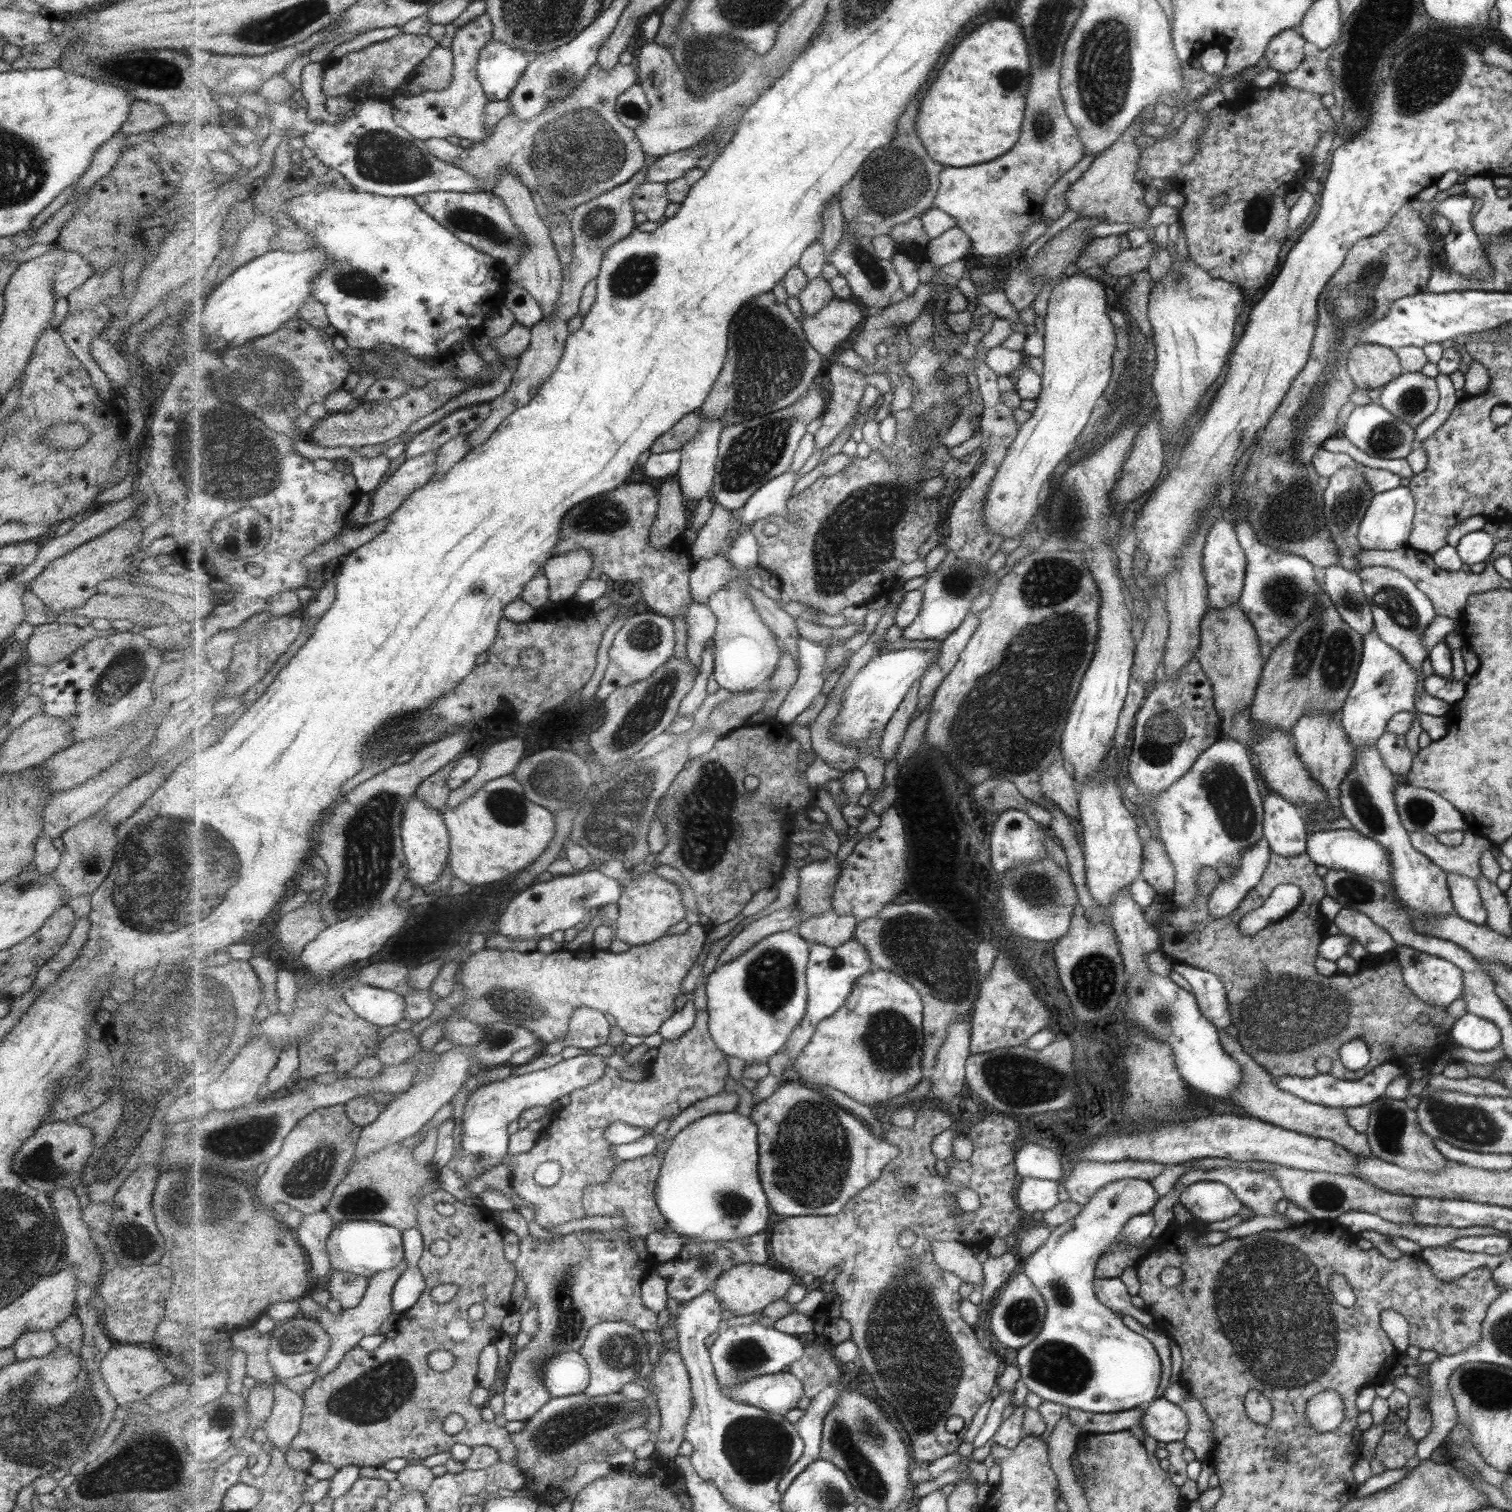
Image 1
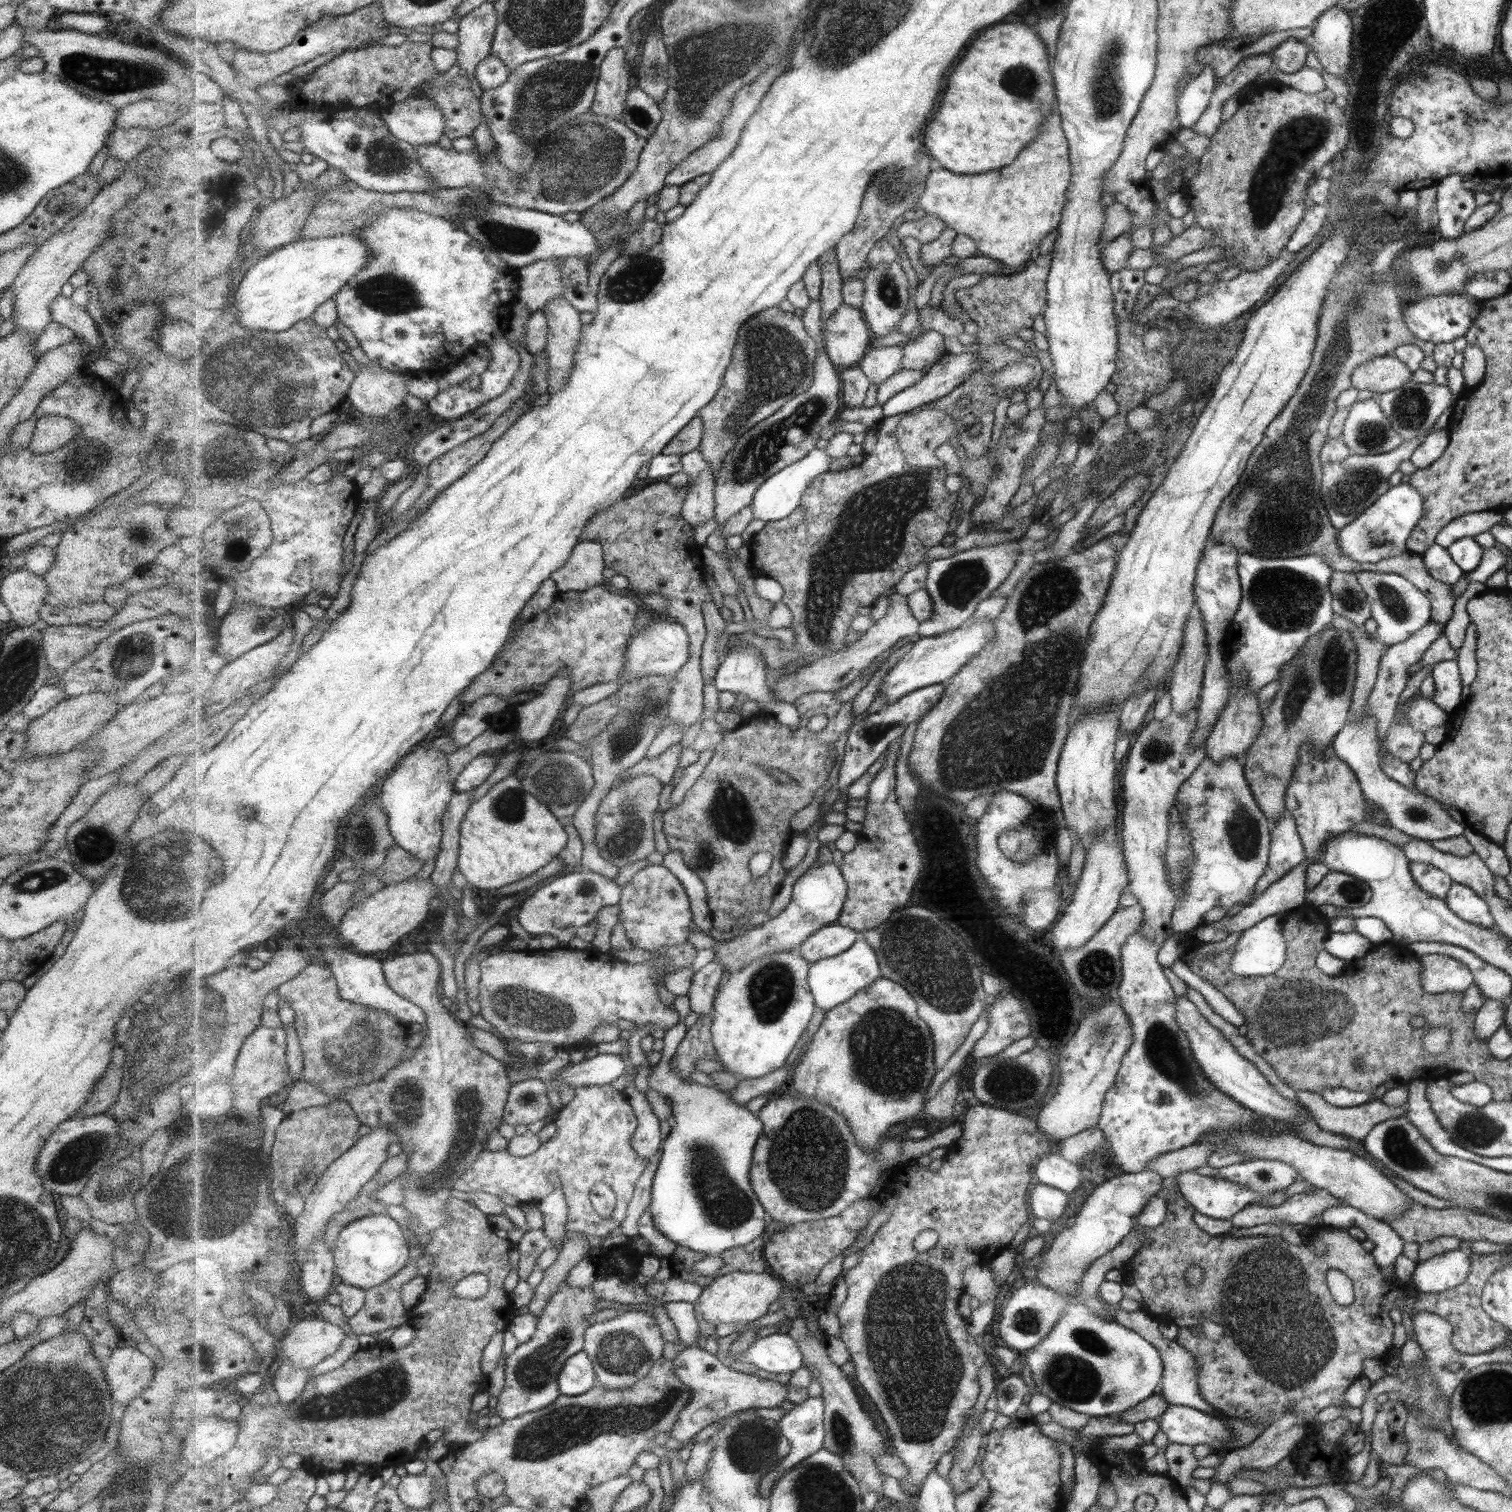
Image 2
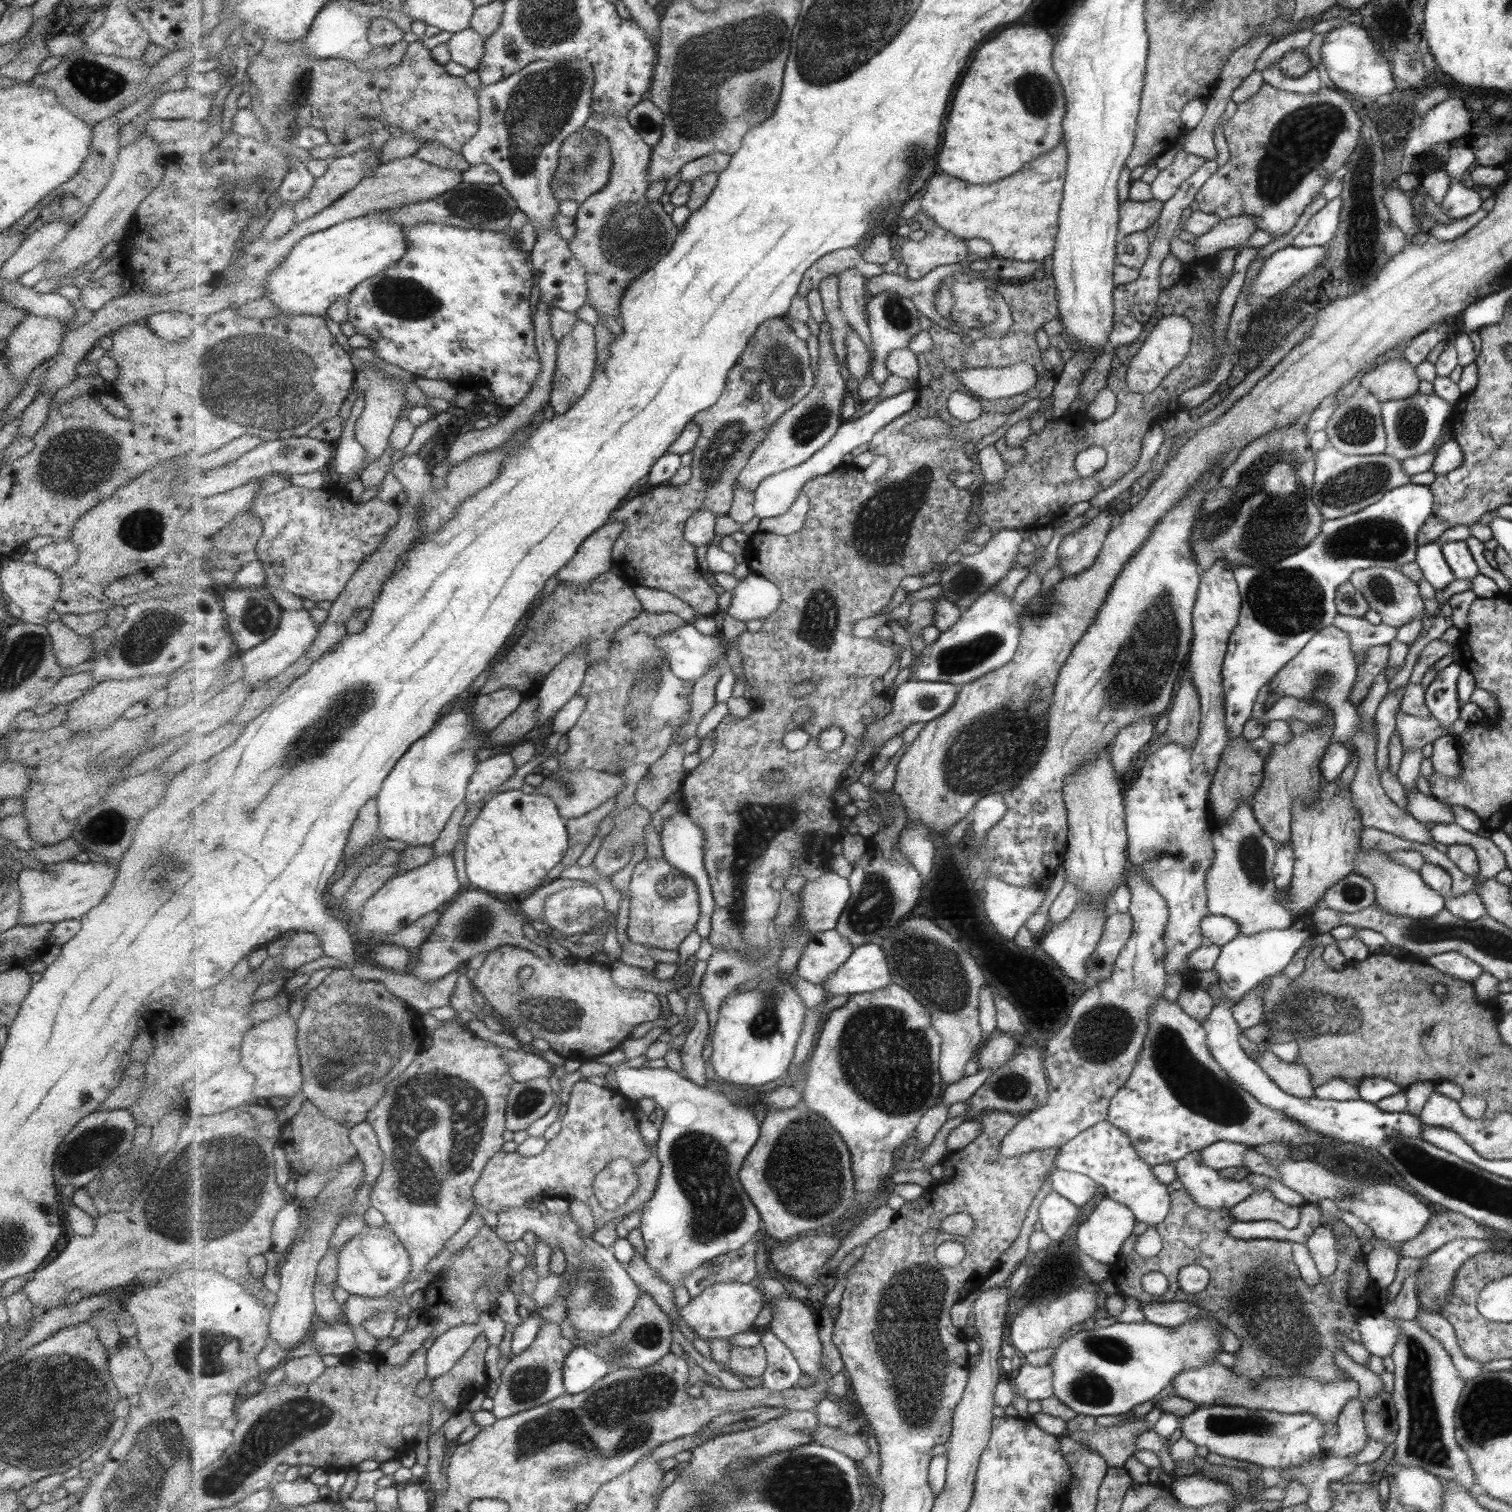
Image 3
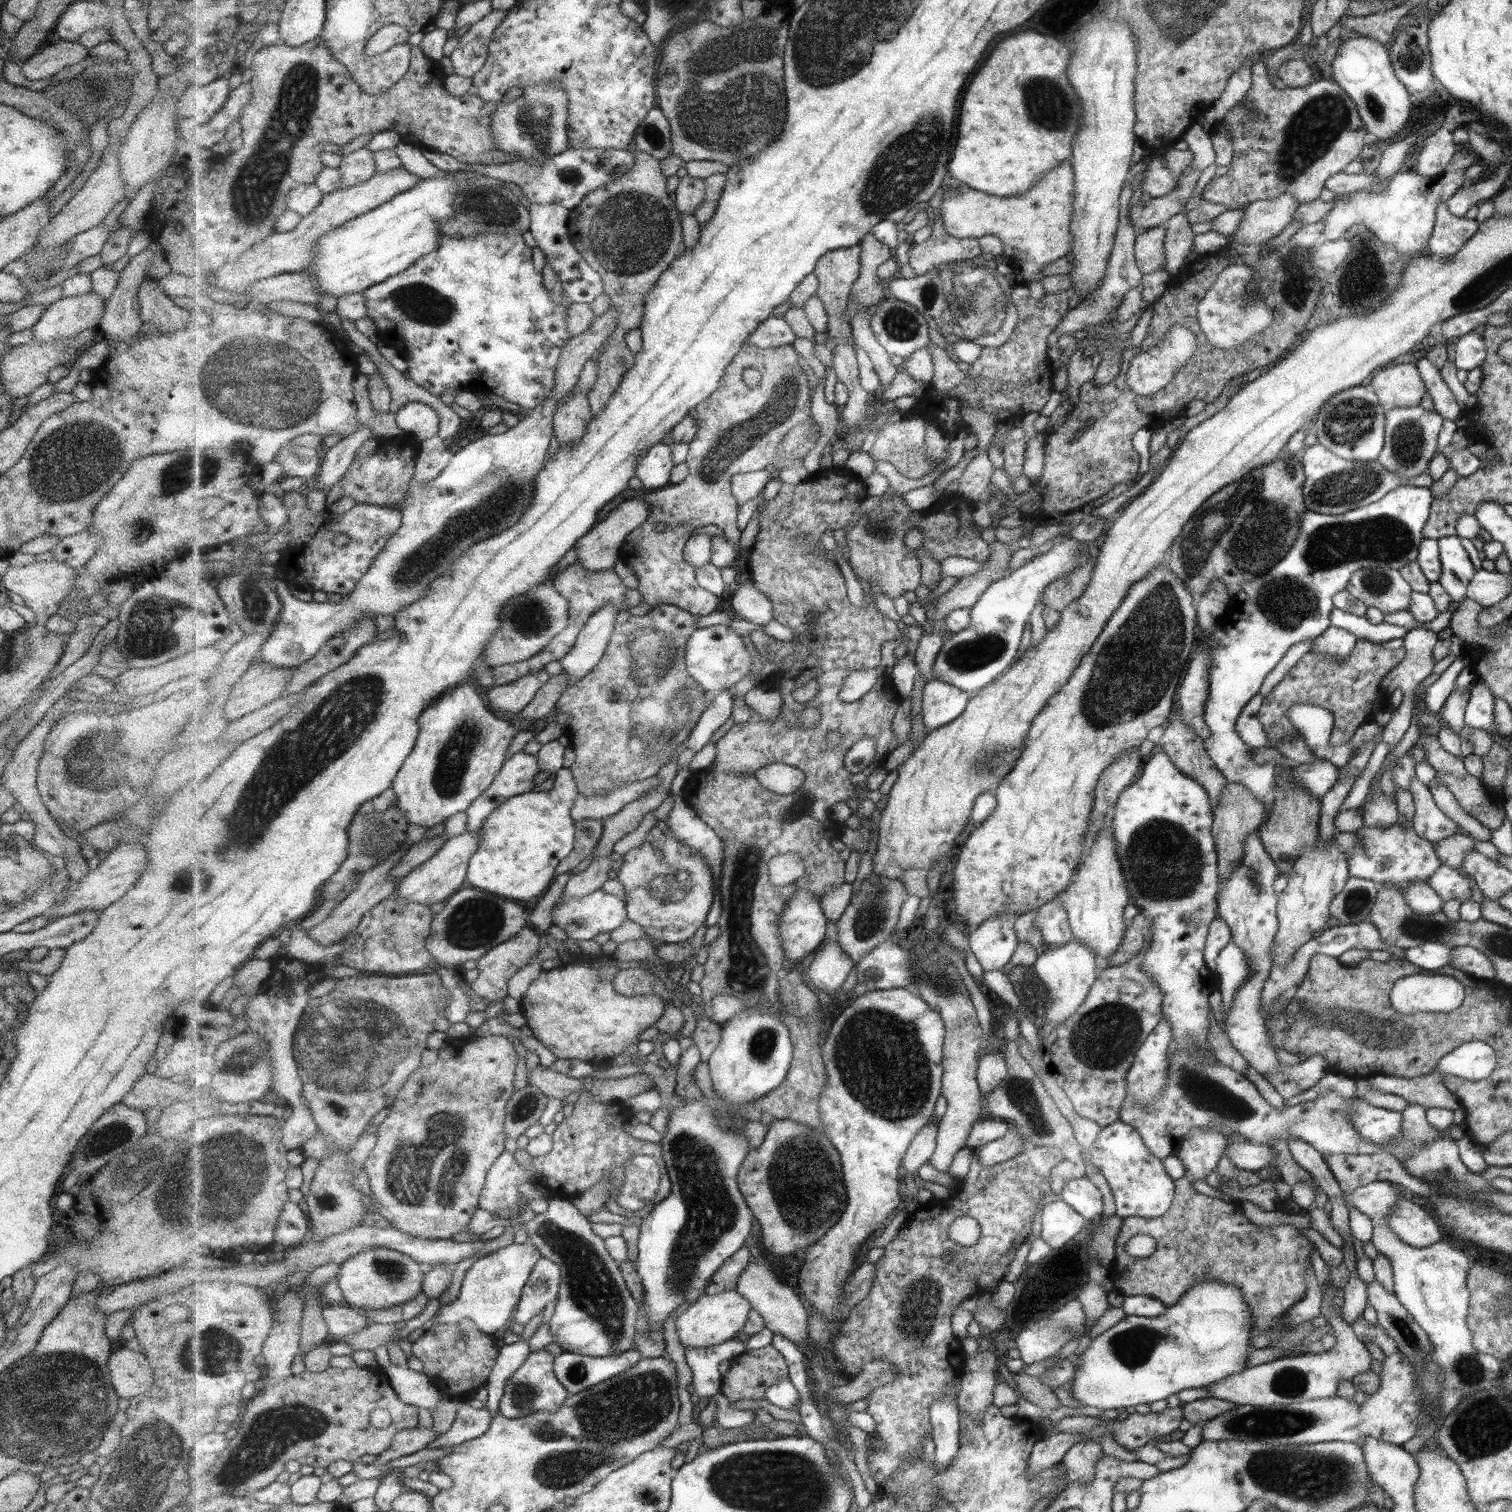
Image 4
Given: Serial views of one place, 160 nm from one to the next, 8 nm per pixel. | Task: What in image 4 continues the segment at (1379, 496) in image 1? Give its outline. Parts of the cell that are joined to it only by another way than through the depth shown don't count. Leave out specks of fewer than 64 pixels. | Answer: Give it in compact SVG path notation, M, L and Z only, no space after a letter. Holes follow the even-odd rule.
M1399 485L1393 490L1383 495L1381 499L1376 500L1374 503L1366 504L1365 506L1354 508L1353 510L1344 512L1338 515L1324 515L1323 513L1311 512L1310 510L1303 511L1300 514L1299 530L1297 539L1291 545L1291 548L1286 552L1286 555L1278 562L1275 563L1268 572L1263 575L1257 576L1257 579L1243 583L1242 590L1236 593L1235 597L1229 600L1228 609L1223 617L1220 619L1221 624L1215 627L1210 635L1206 638L1206 641L1202 642L1202 646L1208 646L1208 654L1210 654L1210 663L1207 667L1207 692L1206 701L1203 705L1202 719L1206 724L1209 731L1208 737L1203 740L1203 748L1206 749L1207 756L1214 761L1215 768L1219 769L1223 777L1226 777L1226 783L1239 783L1243 789L1247 789L1247 793L1255 796L1255 799L1265 804L1271 804L1274 798L1274 777L1278 773L1278 769L1274 765L1272 760L1264 762L1263 764L1257 764L1252 761L1250 754L1254 751L1253 748L1247 748L1241 739L1235 734L1234 722L1239 714L1239 711L1247 704L1247 701L1258 692L1259 687L1262 686L1263 679L1266 678L1274 666L1282 659L1282 656L1286 654L1287 650L1291 648L1295 643L1304 641L1305 639L1313 640L1316 636L1319 636L1330 625L1330 610L1334 607L1333 596L1339 591L1342 591L1350 581L1352 572L1358 571L1362 568L1375 568L1375 567L1387 567L1393 570L1398 570L1407 562L1415 561L1418 556L1418 548L1421 545L1423 536L1422 528L1426 524L1426 520L1430 514L1430 504L1433 502L1433 494L1429 488L1419 487L1418 485Z

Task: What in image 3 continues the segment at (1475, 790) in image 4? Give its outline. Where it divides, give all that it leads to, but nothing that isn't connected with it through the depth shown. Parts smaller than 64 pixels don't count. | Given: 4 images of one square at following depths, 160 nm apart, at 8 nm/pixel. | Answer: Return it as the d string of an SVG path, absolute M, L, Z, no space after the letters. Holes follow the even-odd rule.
M1443 734L1432 742L1433 749L1429 758L1432 770L1443 777L1459 777L1459 755L1455 748L1455 741L1453 736Z

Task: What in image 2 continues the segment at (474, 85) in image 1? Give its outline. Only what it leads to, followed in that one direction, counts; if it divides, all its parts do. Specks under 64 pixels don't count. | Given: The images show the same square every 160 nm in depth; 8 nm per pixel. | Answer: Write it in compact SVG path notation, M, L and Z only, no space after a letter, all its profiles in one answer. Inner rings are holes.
M488 1L459 20L460 45L457 52L461 76L476 76L476 66L490 56L498 20L496 4ZM408 98L380 112L388 129L399 140L414 146L437 144L445 134L445 117L428 98Z

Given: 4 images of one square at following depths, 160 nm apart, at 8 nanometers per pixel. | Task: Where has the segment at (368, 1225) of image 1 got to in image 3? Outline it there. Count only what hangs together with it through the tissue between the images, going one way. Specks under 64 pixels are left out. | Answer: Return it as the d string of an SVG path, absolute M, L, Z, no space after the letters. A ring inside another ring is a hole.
M388 1224L364 1228L343 1245L338 1256L339 1275L336 1286L343 1288L350 1295L387 1297L393 1291L401 1289L413 1271L413 1260L406 1245Z

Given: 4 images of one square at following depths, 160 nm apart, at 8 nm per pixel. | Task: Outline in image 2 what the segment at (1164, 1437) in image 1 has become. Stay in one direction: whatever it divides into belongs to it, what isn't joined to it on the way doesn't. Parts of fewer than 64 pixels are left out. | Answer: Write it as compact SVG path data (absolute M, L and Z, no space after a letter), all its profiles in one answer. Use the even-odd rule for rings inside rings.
M1168 1405L1168 1409L1157 1420L1158 1428L1161 1429L1168 1438L1169 1443L1183 1444L1185 1446L1197 1446L1197 1444L1207 1444L1213 1452L1217 1450L1231 1451L1226 1445L1230 1438L1229 1426L1225 1426L1222 1419L1204 1413L1187 1406Z

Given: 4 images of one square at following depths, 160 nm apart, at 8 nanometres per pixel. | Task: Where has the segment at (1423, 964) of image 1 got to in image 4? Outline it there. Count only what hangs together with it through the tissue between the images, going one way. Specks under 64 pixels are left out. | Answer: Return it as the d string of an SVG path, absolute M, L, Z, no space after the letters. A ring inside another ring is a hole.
M1471 945L1453 947L1448 966L1482 981L1491 981L1495 976L1494 966L1488 956Z

